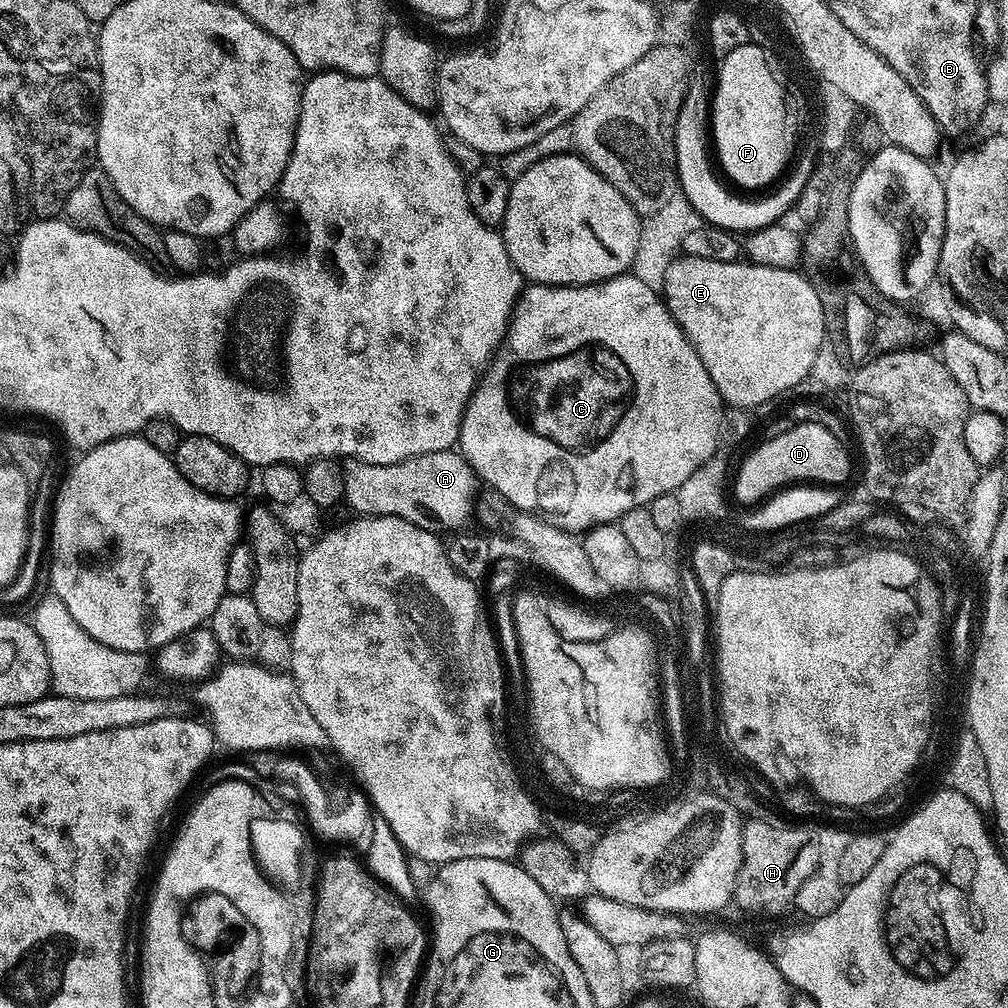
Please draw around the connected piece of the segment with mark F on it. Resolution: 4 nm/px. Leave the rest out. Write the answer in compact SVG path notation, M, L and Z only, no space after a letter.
M746 44L738 46L738 50L730 50L730 54L726 54L718 64L718 69L720 77L716 80L716 88L714 84L710 108L712 104L712 136L716 139L720 164L734 183L744 188L767 189L785 171L784 159L790 154L783 142L783 120L786 115L784 92L771 73L768 55L756 44Z

